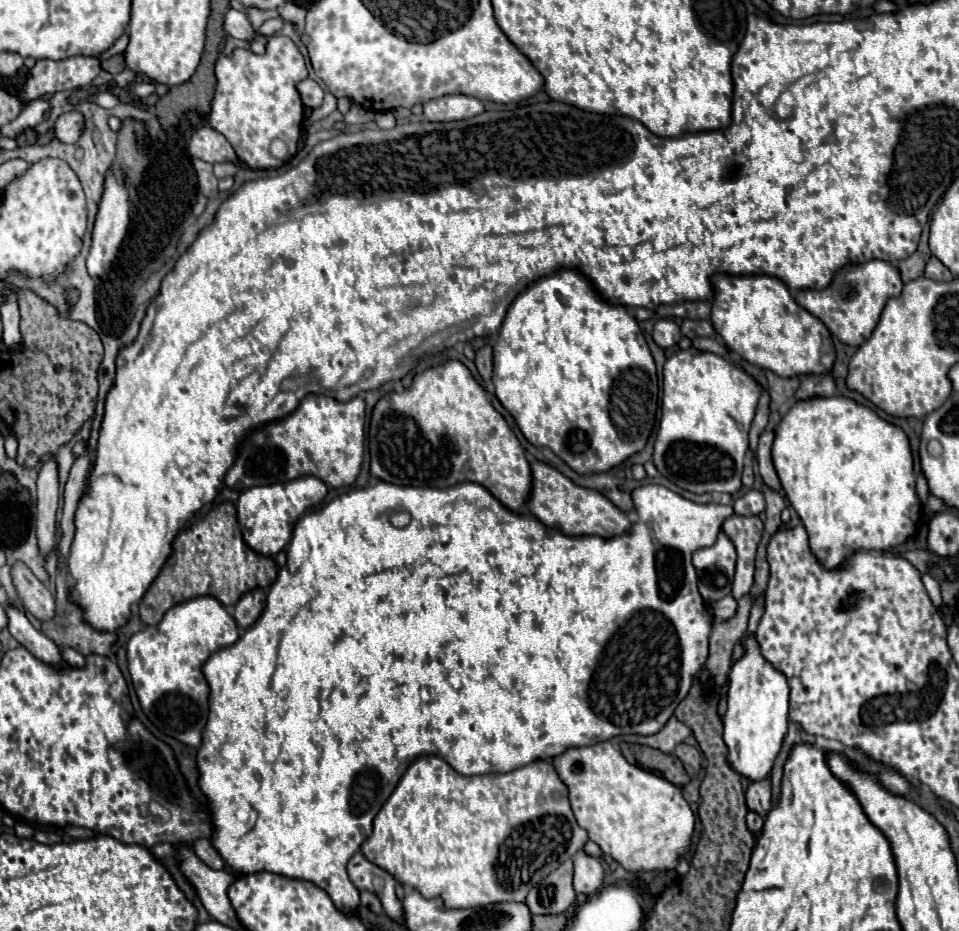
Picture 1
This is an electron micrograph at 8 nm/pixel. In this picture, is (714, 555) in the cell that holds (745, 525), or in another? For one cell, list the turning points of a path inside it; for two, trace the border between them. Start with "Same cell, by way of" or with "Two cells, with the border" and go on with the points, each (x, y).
Two cells, with the border (721, 531), (731, 540), (737, 553), (732, 595)

